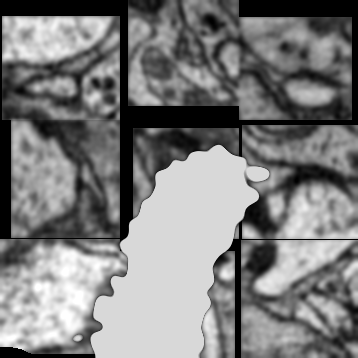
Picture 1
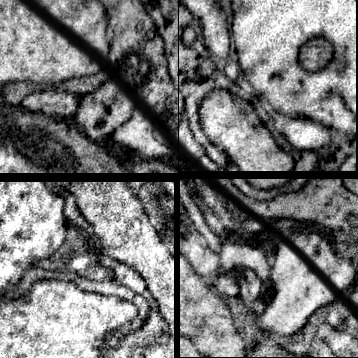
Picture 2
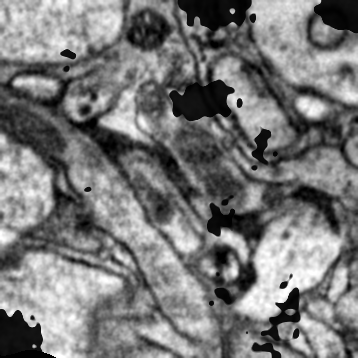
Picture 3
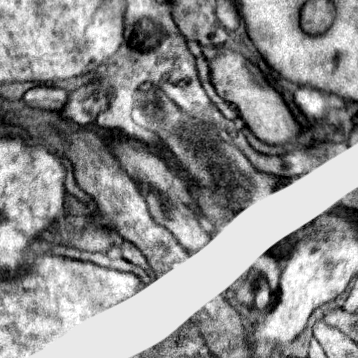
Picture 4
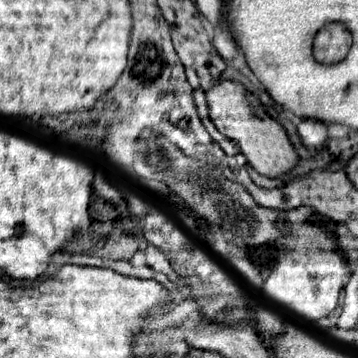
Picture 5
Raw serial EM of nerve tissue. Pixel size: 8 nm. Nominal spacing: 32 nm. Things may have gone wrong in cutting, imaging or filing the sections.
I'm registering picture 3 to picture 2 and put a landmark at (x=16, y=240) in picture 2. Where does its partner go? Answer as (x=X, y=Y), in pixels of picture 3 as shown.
(x=6, y=205)

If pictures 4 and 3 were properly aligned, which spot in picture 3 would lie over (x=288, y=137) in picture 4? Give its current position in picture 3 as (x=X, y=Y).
(x=283, y=142)

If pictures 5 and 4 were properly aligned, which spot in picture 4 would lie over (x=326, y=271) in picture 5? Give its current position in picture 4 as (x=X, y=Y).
(x=343, y=256)

